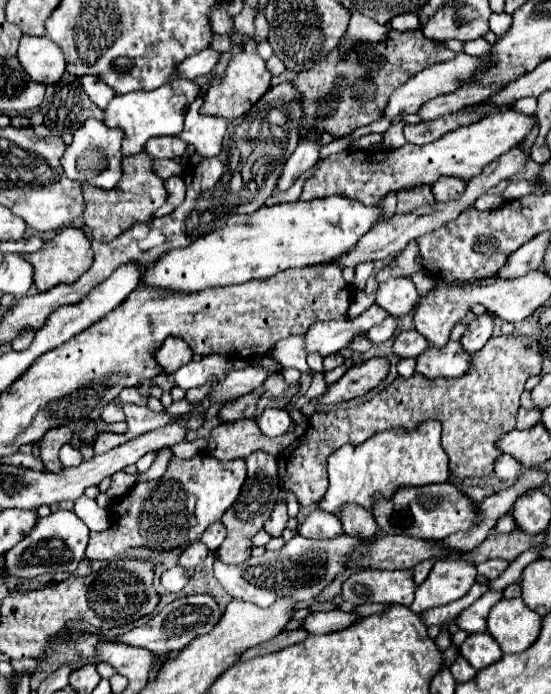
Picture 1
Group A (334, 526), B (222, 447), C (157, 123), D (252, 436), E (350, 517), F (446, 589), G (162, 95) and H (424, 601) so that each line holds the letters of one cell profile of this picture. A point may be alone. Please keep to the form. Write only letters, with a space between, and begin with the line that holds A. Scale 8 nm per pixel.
A
B D
C G
E
F H

